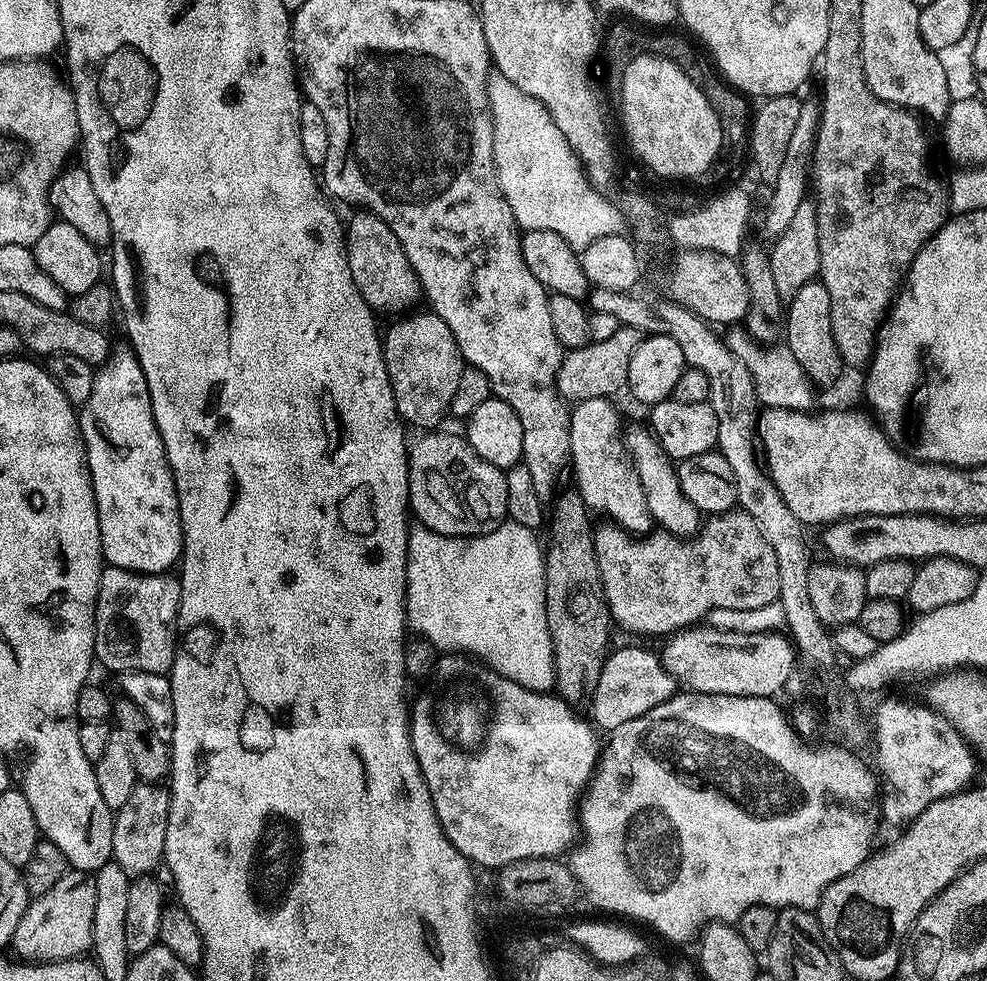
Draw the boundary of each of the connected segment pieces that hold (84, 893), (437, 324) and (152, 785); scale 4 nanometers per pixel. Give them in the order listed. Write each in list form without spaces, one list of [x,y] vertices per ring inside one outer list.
[[[75,870],[64,872],[62,878],[58,878],[58,882],[54,882],[54,886],[46,890],[46,894],[35,897],[22,914],[12,935],[11,947],[16,948],[15,955],[26,962],[74,960],[83,957],[92,946],[95,893],[95,875]]]
[[[425,310],[418,316],[407,315],[382,336],[384,361],[390,378],[396,409],[405,425],[413,424],[420,430],[436,430],[452,410],[454,390],[458,390],[458,378],[465,368],[464,356],[458,350],[450,326],[442,322],[435,312]]]
[[[138,782],[130,793],[130,799],[115,809],[112,821],[112,860],[115,867],[121,868],[130,878],[148,876],[157,867],[161,867],[164,859],[164,843],[166,842],[166,822],[170,802],[167,787],[156,782]]]

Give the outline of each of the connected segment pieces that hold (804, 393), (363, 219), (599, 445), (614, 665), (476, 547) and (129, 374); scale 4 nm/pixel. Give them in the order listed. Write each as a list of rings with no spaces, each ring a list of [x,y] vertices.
[[[740,326],[733,327],[729,332],[732,333],[726,336],[728,349],[744,363],[746,370],[750,370],[756,383],[757,401],[764,408],[789,408],[807,412],[813,407],[814,386],[802,370],[802,366],[798,366],[798,358],[794,358],[794,353],[790,351],[787,343],[776,342],[771,346],[765,346]]]
[[[360,210],[355,214],[357,216],[346,224],[346,243],[350,274],[354,278],[354,286],[358,286],[358,294],[366,298],[372,311],[377,314],[407,313],[407,308],[416,299],[421,299],[422,289],[420,279],[406,258],[406,250],[402,250],[402,242],[398,242],[394,230],[390,230],[390,226],[386,226],[386,222],[372,212]]]
[[[586,398],[573,403],[570,411],[570,472],[576,475],[575,491],[593,513],[606,512],[611,521],[634,534],[644,534],[654,521],[646,506],[646,494],[628,447],[624,444],[620,418],[608,398]]]
[[[620,648],[617,652],[616,649],[609,651],[602,666],[602,674],[598,674],[598,686],[594,686],[590,701],[591,723],[597,729],[605,728],[605,733],[610,734],[618,726],[646,714],[646,710],[654,710],[654,706],[666,702],[677,691],[675,678],[665,670],[663,659],[657,653],[655,656],[648,648]]]
[[[505,519],[504,523],[481,536],[447,536],[438,534],[434,530],[423,526],[416,526],[408,534],[408,593],[404,599],[406,609],[406,624],[409,629],[416,631],[419,639],[428,641],[441,653],[469,652],[472,658],[483,662],[500,676],[510,678],[510,682],[518,682],[531,692],[551,693],[556,683],[554,670],[554,654],[552,653],[552,639],[546,622],[546,586],[544,585],[544,558],[546,555],[542,544],[536,541],[537,533],[533,529],[522,526],[518,522]]]
[[[127,343],[113,347],[107,360],[95,369],[94,390],[79,409],[80,437],[84,440],[84,454],[88,462],[88,474],[94,486],[94,498],[98,506],[98,526],[105,561],[113,568],[125,568],[131,572],[144,572],[147,576],[164,574],[181,559],[184,551],[184,531],[180,525],[180,507],[176,483],[168,465],[168,455],[154,422],[154,410],[150,402],[150,390],[146,386],[146,374]]]

